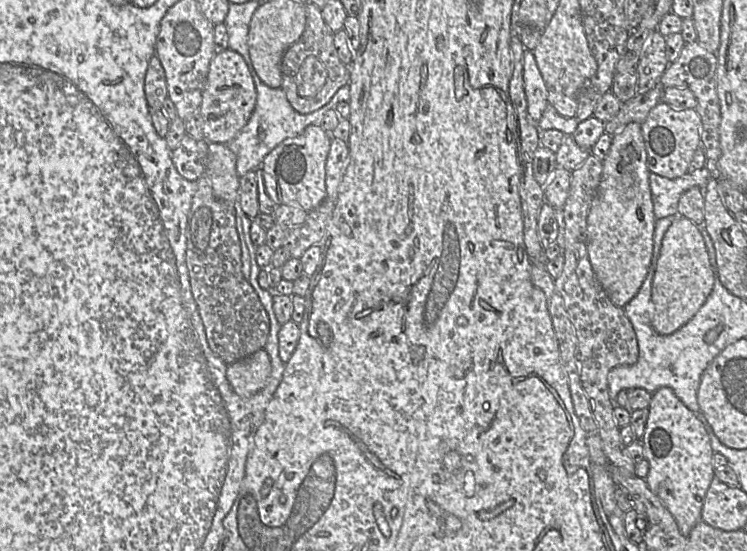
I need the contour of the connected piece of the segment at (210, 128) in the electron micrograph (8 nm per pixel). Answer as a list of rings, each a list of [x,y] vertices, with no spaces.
[[[230,48],[215,53],[199,107],[204,139],[209,143],[228,144],[248,123],[256,101],[255,83],[243,56]]]

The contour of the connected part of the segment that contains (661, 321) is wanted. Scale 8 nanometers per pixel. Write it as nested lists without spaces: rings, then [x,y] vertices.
[[[678,217],[665,232],[651,287],[653,302],[652,327],[661,335],[669,335],[685,325],[704,305],[710,296],[715,275],[700,228],[685,217]]]

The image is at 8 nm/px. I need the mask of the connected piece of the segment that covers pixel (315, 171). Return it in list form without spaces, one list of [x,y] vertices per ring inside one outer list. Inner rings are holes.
[[[313,123],[301,134],[281,142],[263,159],[258,169],[261,169],[265,190],[275,204],[298,205],[308,212],[322,203],[327,197],[325,165],[331,140],[331,132]]]

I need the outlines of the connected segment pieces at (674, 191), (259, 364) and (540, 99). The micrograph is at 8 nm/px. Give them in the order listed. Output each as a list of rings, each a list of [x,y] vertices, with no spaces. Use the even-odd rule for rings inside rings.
[[[710,162],[706,167],[688,172],[687,174],[669,179],[650,173],[650,188],[652,193],[654,215],[657,219],[677,214],[681,196],[692,187],[699,187],[703,192],[710,178],[714,176]]]
[[[263,348],[228,364],[226,376],[236,394],[251,397],[266,386],[271,370],[270,356]]]
[[[525,50],[523,60],[523,80],[527,109],[533,121],[538,123],[548,105],[548,92],[533,52]]]

